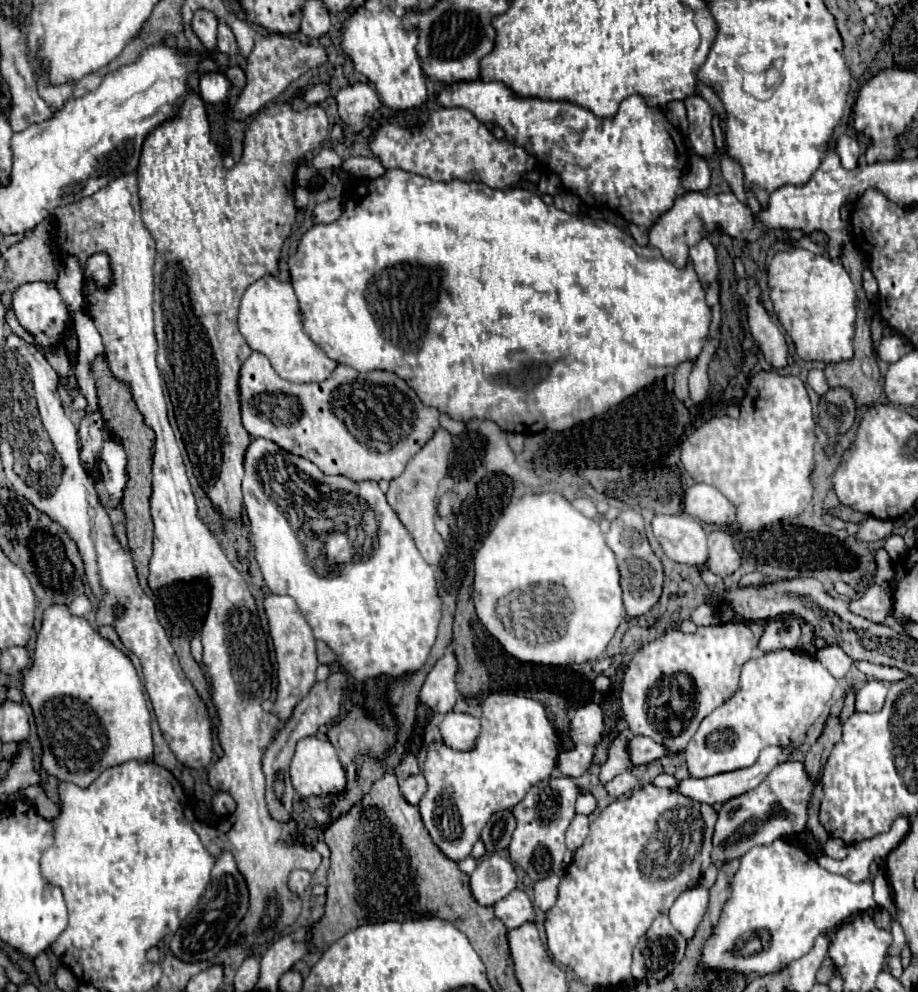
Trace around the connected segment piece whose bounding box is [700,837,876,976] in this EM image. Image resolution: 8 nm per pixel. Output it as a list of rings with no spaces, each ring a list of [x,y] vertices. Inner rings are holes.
[[[782,837],[768,846],[754,846],[740,858],[740,868],[732,880],[732,896],[702,948],[700,968],[704,972],[736,972],[742,976],[768,976],[770,972],[782,972],[796,958],[802,958],[812,950],[816,936],[834,930],[842,920],[868,908],[876,908],[870,882],[854,884],[844,876],[826,872],[818,866],[816,858],[782,840]]]

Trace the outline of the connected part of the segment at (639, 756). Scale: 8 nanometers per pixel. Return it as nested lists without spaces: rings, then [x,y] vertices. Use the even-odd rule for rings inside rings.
[[[630,736],[630,740],[626,742],[626,750],[628,750],[630,762],[634,766],[648,764],[652,760],[658,760],[658,758],[666,756],[666,750],[648,736]]]

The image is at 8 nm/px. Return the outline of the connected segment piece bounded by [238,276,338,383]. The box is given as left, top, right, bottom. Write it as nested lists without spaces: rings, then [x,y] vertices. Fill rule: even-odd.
[[[264,276],[246,290],[240,304],[238,326],[248,346],[268,356],[274,370],[288,382],[322,382],[338,366],[316,346],[316,342],[312,342],[312,338],[308,338],[292,284],[280,282],[276,276]]]

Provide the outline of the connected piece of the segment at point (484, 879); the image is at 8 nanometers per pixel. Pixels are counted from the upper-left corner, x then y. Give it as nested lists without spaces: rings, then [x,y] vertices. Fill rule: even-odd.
[[[498,854],[482,856],[476,870],[470,874],[472,894],[482,906],[496,904],[500,898],[506,898],[516,886],[516,866]]]

